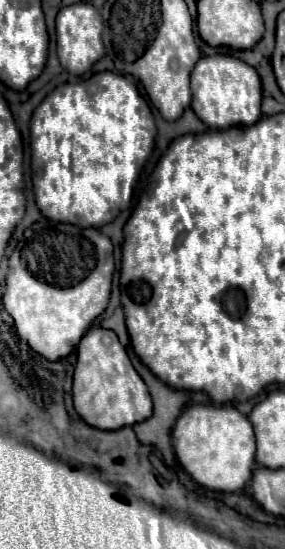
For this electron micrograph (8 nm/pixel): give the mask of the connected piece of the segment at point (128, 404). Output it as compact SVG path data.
M91 327L83 335L73 375L73 403L75 411L85 419L87 425L105 431L135 425L151 417L153 405L147 385L133 369L125 347L119 343L113 331L103 327Z

